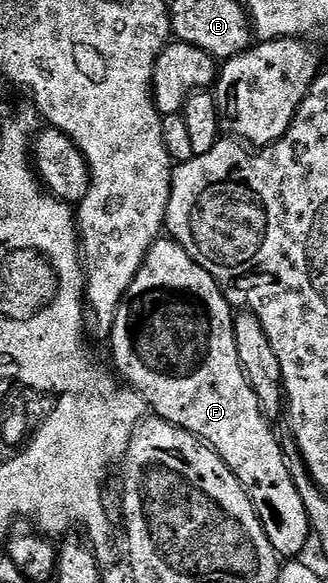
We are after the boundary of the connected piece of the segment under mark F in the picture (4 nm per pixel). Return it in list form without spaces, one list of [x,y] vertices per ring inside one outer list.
[[[158,239],[145,256],[145,262],[135,275],[135,279],[131,283],[131,287],[127,287],[127,291],[123,295],[123,299],[119,303],[119,307],[113,316],[113,327],[107,334],[109,345],[113,348],[113,361],[117,364],[116,372],[126,377],[128,388],[140,395],[141,400],[156,416],[162,417],[167,423],[178,425],[181,429],[186,429],[191,435],[195,435],[200,441],[209,445],[217,454],[219,459],[223,459],[223,463],[227,463],[227,467],[235,475],[235,479],[239,479],[239,483],[243,487],[243,491],[247,491],[247,495],[251,499],[251,503],[257,512],[257,518],[261,520],[263,531],[267,535],[267,539],[271,543],[271,547],[277,552],[278,558],[281,559],[297,559],[302,556],[301,552],[305,549],[305,544],[311,541],[311,530],[309,520],[307,519],[307,511],[303,507],[303,499],[299,499],[299,491],[295,491],[295,483],[291,479],[291,471],[287,471],[287,463],[283,459],[283,451],[278,434],[273,434],[270,418],[261,412],[259,407],[259,399],[255,399],[255,391],[251,391],[251,387],[245,378],[243,367],[239,363],[239,351],[235,351],[235,335],[233,334],[233,318],[235,316],[234,306],[229,304],[229,300],[225,297],[225,293],[217,285],[215,278],[207,271],[203,271],[203,267],[199,267],[199,263],[195,263],[191,259],[191,255],[187,255],[187,251],[183,251],[183,247],[178,241],[172,239]]]

